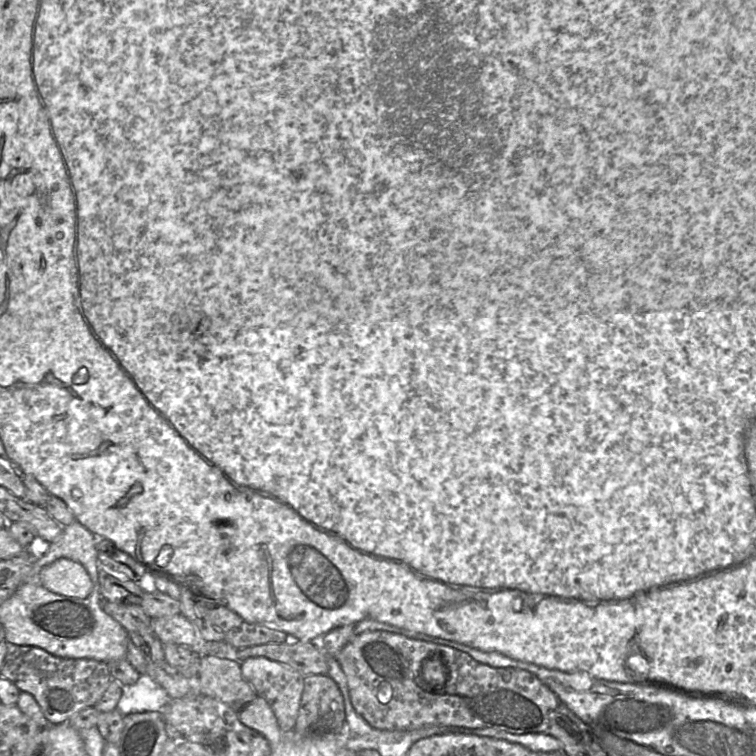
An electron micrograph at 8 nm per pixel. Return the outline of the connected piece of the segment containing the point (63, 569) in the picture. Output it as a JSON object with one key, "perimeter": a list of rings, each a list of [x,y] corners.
{"perimeter":[[[60,558],[45,566],[40,573],[42,585],[49,591],[75,598],[86,598],[93,584],[86,569],[78,562]]]}

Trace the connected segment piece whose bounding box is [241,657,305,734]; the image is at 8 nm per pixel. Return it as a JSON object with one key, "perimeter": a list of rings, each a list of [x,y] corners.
{"perimeter":[[[250,657],[244,660],[241,662],[241,672],[257,696],[269,703],[280,729],[286,734],[292,733],[298,717],[305,676],[283,663],[266,657]]]}

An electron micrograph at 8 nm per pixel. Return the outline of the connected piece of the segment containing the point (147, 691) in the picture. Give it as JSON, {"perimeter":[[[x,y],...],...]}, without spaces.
{"perimeter":[[[140,675],[133,685],[122,686],[122,697],[117,709],[125,716],[131,713],[162,712],[172,698],[148,675]]]}

